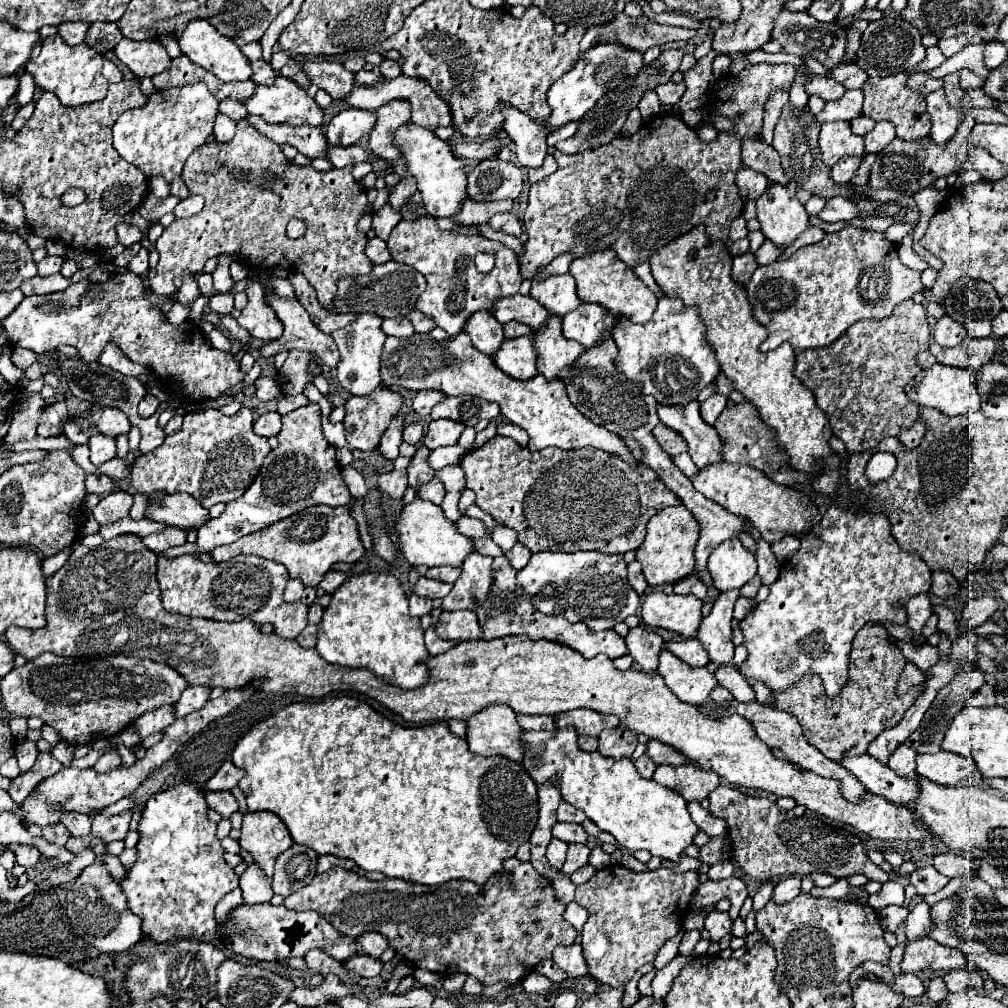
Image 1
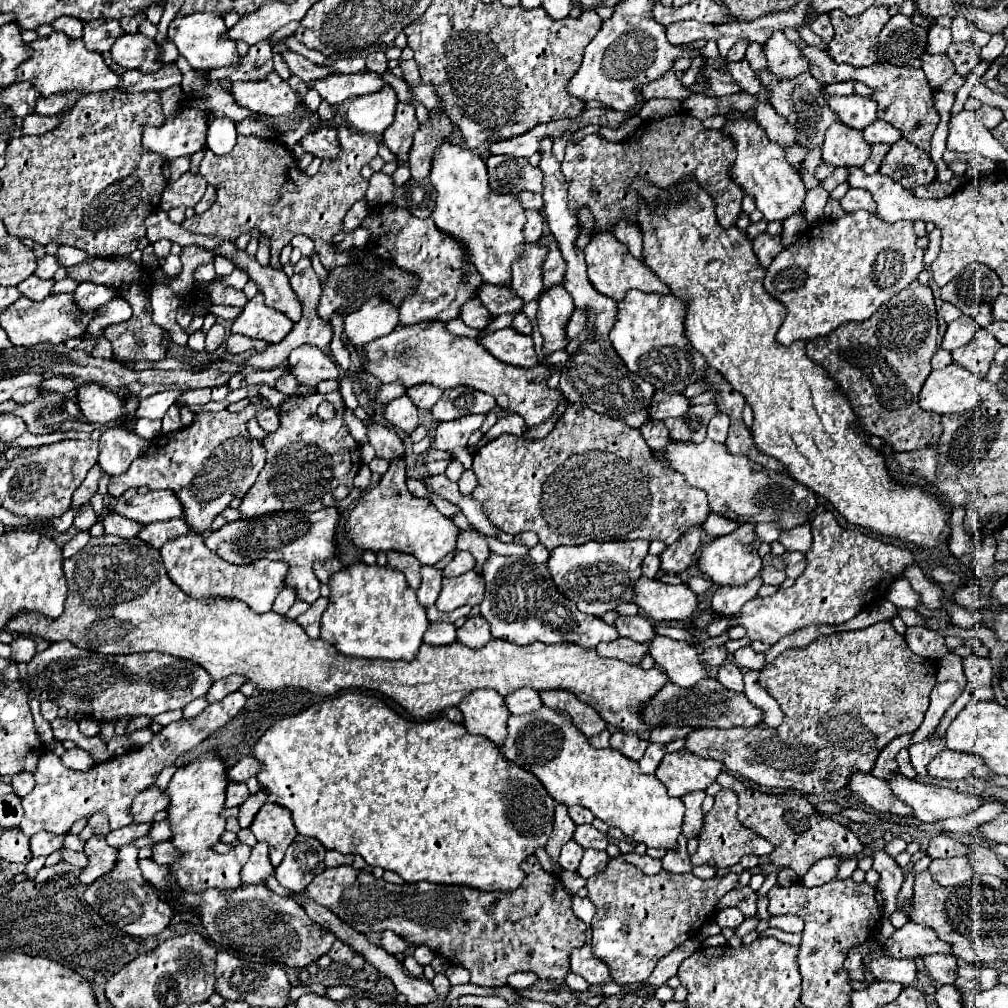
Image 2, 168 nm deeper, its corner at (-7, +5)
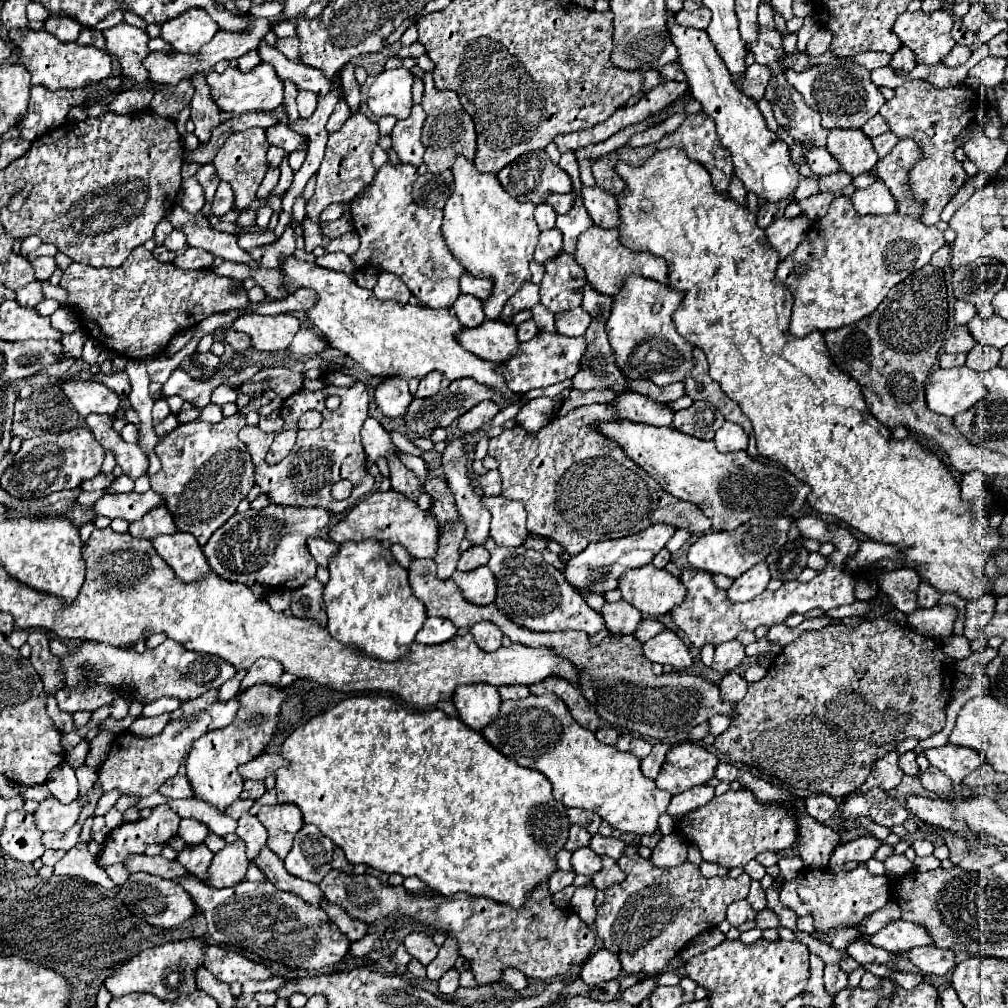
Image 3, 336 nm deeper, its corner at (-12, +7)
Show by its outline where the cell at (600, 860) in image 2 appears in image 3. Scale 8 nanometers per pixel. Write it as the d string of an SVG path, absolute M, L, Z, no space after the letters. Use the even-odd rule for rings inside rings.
M602 856L602 870L600 870L598 874L594 874L592 882L594 882L594 886L596 886L598 890L604 892L606 888L610 888L610 886L622 882L624 878L626 878L626 876L624 876L624 872L618 868L616 860Z

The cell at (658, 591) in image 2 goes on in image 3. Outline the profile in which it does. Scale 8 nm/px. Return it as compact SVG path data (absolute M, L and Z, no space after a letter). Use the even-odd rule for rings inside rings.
M654 564L628 570L622 574L618 588L626 602L650 616L668 614L686 596L686 588L678 582L678 578L674 578L668 570L658 570Z

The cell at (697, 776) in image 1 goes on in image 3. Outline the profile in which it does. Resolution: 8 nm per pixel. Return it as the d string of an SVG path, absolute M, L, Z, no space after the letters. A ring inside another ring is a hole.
M696 742L674 744L666 754L656 786L670 794L680 794L692 786L706 784L714 776L716 764L718 756Z

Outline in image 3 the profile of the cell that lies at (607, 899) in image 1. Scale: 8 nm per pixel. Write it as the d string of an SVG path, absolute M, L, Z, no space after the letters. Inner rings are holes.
M638 854L622 856L618 866L626 874L626 880L604 892L606 900L598 908L594 926L604 948L618 954L622 968L628 974L642 976L654 976L660 970L666 970L668 962L686 946L686 942L700 932L718 926L726 918L726 908L748 896L752 882L748 874L740 874L738 878L704 878L700 868L690 862L676 868L658 868Z

